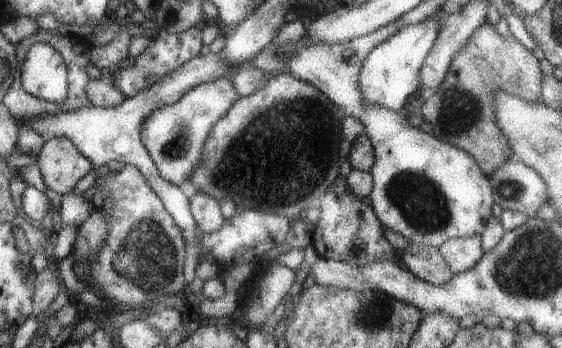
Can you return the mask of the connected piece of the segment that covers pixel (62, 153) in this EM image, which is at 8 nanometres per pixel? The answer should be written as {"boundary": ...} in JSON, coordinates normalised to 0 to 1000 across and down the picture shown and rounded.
{"boundary":[[[116,394],[80,399],[59,468],[66,474],[80,540],[107,560],[126,549],[151,500],[169,486]]]}

